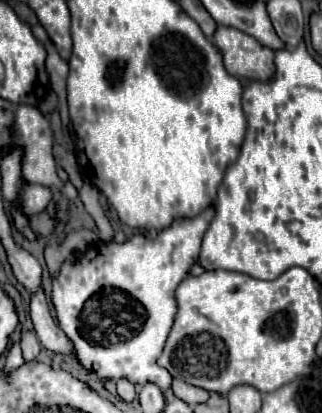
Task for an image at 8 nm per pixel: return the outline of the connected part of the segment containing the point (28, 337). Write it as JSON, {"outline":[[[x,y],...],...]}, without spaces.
{"outline":[[[33,330],[23,332],[23,336],[21,336],[21,348],[23,348],[23,358],[25,358],[27,362],[33,360],[33,358],[39,354],[41,344],[39,344],[39,340],[37,340],[37,336],[35,336]]]}

